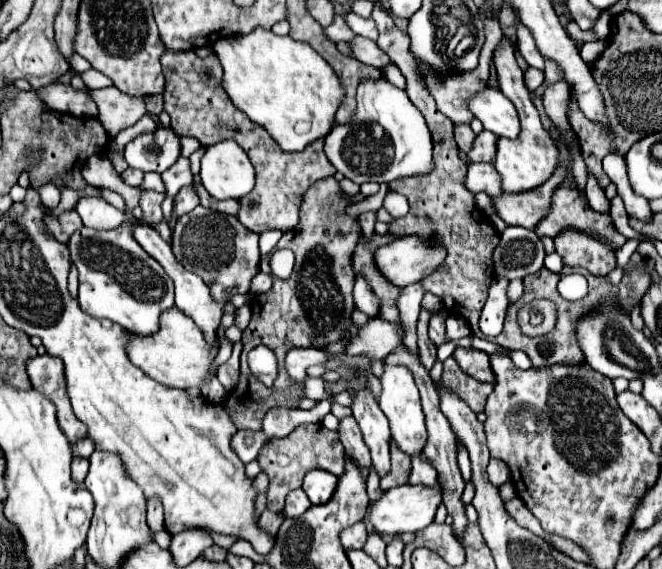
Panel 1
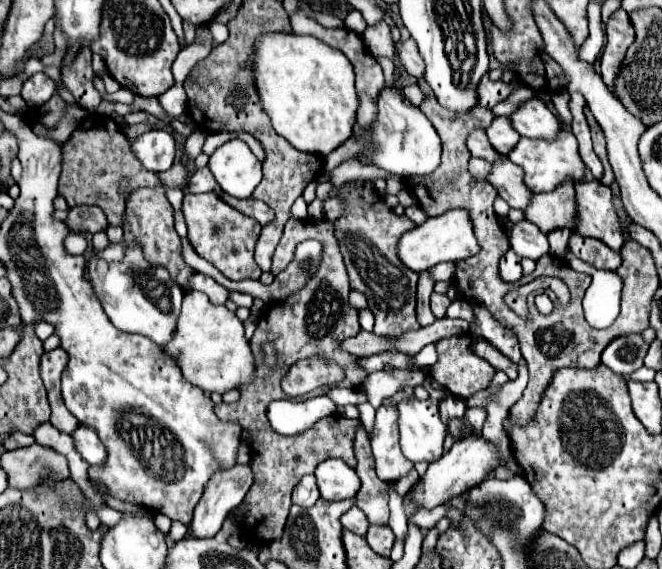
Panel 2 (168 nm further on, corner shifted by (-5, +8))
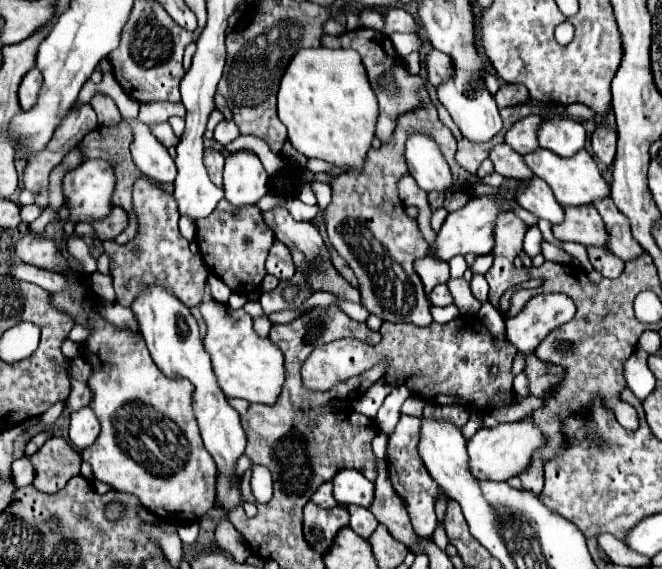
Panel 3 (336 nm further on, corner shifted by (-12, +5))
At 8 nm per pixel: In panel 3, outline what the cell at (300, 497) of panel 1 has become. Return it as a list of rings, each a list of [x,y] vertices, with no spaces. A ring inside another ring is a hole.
[[[328,481],[328,483],[320,485],[320,487],[312,493],[310,501],[312,501],[312,503],[316,503],[316,505],[320,505],[322,509],[332,509],[332,507],[336,507],[338,503],[336,503],[336,501],[334,501],[334,497],[332,497],[332,483]]]

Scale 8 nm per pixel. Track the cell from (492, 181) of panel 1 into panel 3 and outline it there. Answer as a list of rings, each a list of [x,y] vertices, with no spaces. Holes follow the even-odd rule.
[[[538,177],[520,181],[520,185],[516,187],[516,201],[526,211],[550,223],[560,223],[564,219],[562,205],[554,199],[552,189]]]

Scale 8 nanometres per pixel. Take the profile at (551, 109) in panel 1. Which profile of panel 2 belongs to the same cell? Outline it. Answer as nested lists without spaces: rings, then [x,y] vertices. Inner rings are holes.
[[[565,182],[553,192],[533,194],[531,204],[525,210],[525,218],[549,234],[555,228],[569,228],[577,224],[577,202],[573,182]]]

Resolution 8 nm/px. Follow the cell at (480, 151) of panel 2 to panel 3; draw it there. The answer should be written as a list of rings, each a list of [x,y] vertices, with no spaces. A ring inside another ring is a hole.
[[[500,143],[496,147],[490,149],[490,161],[494,163],[496,173],[508,177],[508,179],[528,179],[532,177],[532,171],[528,169],[528,165],[524,165],[522,155],[518,155],[516,151],[512,151],[506,143]]]

